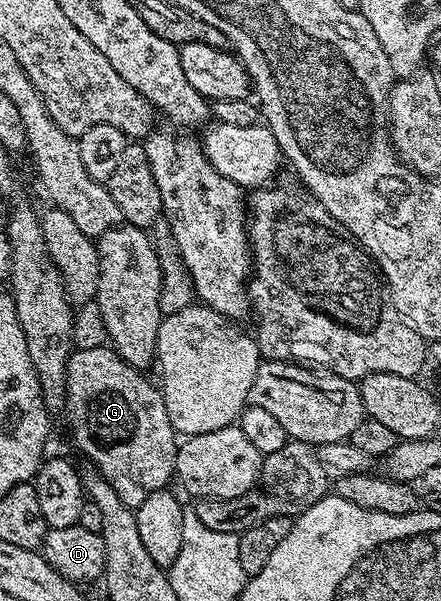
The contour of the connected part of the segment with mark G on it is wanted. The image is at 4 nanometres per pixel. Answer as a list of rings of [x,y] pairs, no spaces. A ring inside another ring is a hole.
[[[112,346],[74,350],[67,361],[67,389],[63,416],[69,422],[73,443],[86,455],[88,462],[103,473],[103,477],[123,497],[127,506],[136,509],[151,497],[151,493],[166,490],[177,469],[179,435],[174,431],[164,409],[164,397],[156,386],[144,379],[138,368],[119,357]]]

